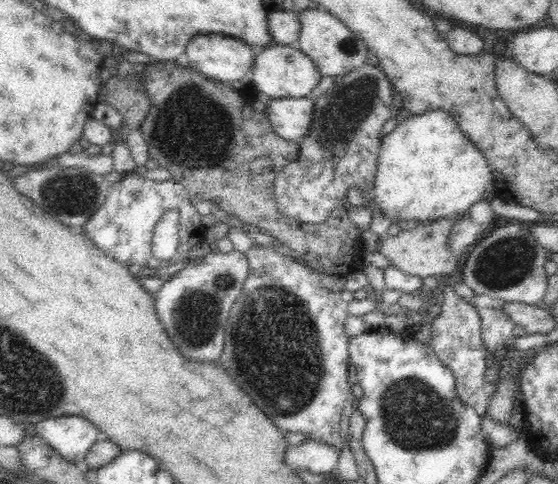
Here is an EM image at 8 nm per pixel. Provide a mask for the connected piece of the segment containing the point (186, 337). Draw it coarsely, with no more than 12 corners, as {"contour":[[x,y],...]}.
{"contour":[[232,251],[190,260],[153,313],[187,361],[219,363],[248,276]]}

